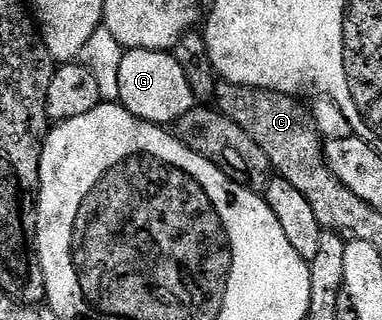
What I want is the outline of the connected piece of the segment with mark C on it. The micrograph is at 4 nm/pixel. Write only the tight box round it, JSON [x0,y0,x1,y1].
[214,80,336,206]

